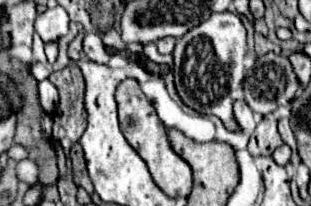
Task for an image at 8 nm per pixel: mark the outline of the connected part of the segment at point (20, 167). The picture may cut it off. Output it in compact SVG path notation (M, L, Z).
M23 159L17 163L17 177L19 177L19 181L25 181L27 185L33 185L37 181L37 173L39 173L39 169L37 169L35 161L31 161L31 159Z

